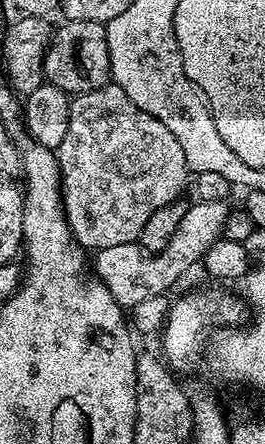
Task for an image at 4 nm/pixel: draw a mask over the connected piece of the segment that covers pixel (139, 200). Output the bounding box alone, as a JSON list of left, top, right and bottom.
[55,84,191,252]

